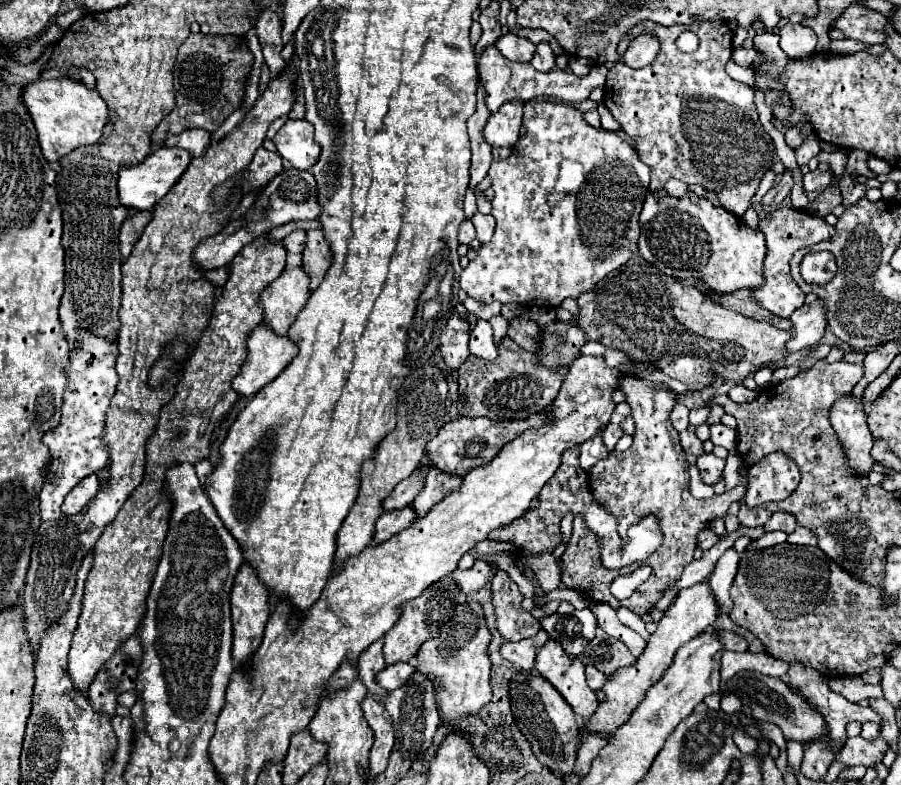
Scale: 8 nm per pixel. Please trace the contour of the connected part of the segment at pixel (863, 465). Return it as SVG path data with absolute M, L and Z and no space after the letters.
M851 394L839 398L831 406L831 426L837 432L839 442L843 444L849 466L853 470L859 470L861 474L867 474L873 468L875 460L869 454L873 438L867 426L867 416L863 412L863 400L853 398Z

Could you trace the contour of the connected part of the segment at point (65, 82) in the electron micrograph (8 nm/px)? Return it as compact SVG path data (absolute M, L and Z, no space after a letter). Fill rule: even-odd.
M41 78L37 82L31 82L23 92L23 100L37 128L39 146L47 162L57 162L79 146L95 144L101 138L105 124L109 122L109 110L99 92L89 90L83 82L73 82L69 78Z

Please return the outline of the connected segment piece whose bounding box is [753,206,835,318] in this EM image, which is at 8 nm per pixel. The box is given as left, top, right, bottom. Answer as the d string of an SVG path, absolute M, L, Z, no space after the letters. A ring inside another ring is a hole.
M779 206L777 210L771 212L771 220L761 222L761 232L767 238L767 258L765 258L765 272L763 272L765 286L753 290L753 296L755 296L757 304L767 308L769 312L773 312L781 318L789 318L789 314L793 314L793 310L797 310L797 308L801 308L801 304L805 304L805 294L797 286L797 282L791 278L791 270L789 270L789 262L791 262L793 254L799 248L805 248L805 246L831 238L835 234L835 228L829 226L823 218L813 218L803 210Z

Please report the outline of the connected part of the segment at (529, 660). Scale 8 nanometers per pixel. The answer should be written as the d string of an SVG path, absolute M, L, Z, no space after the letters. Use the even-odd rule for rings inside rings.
M541 628L534 638L525 638L519 642L505 642L501 646L503 658L519 666L521 670L531 672L535 668L535 656L537 649L543 646L549 639L549 635Z

